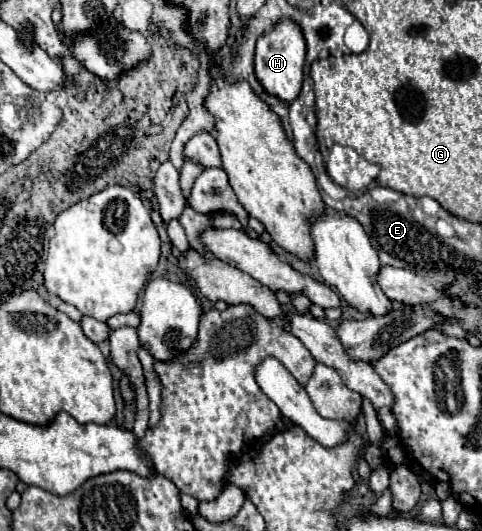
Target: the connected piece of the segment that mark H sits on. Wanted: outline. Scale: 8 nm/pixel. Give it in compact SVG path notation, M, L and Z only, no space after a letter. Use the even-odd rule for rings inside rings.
M282 20L272 28L270 34L260 36L256 42L256 56L254 56L256 78L270 96L276 96L282 102L290 104L298 98L302 88L304 58L306 58L306 42L300 28L290 20Z

